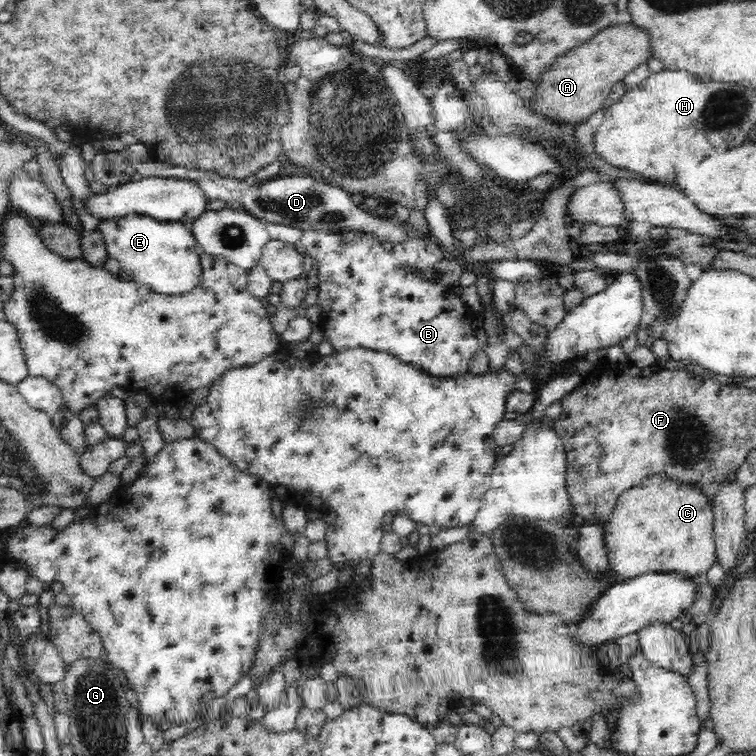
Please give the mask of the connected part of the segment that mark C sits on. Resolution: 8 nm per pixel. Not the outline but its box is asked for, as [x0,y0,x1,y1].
[602,474,717,581]

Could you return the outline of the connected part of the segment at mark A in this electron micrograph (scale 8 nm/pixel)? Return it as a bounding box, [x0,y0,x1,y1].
[525,23,652,127]

